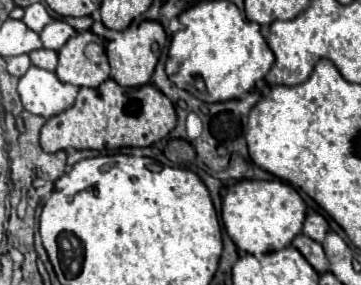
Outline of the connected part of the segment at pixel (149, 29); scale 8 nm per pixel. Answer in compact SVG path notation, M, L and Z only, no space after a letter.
M142 21L136 29L120 35L118 39L106 45L108 63L112 67L112 79L122 87L142 87L148 85L154 73L154 67L166 45L166 31L158 21Z

